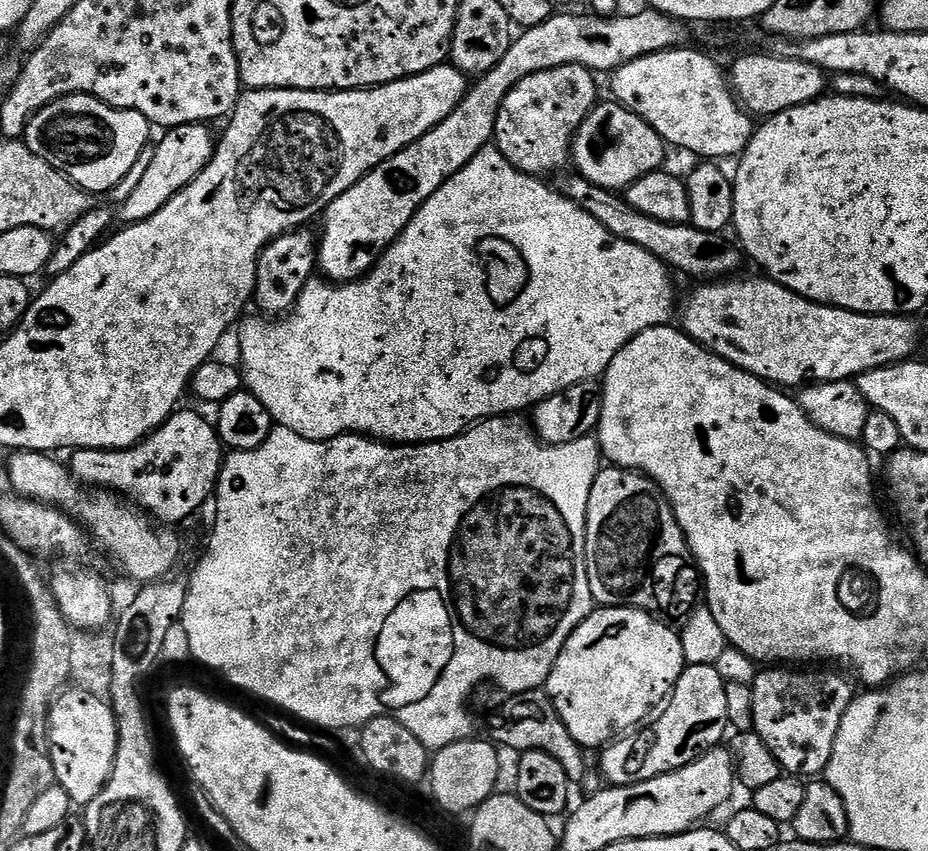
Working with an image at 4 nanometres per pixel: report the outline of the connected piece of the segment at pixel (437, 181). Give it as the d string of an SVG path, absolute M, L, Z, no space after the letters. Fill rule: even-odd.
M643 10L633 16L620 16L613 14L605 17L599 14L587 14L588 16L564 16L568 14L554 14L542 26L525 28L513 39L510 50L502 54L502 62L494 66L494 70L484 73L469 87L460 99L460 104L438 126L434 126L422 138L418 138L410 146L406 146L398 154L394 154L386 162L382 162L376 168L372 168L350 190L346 190L334 202L328 205L322 213L324 220L324 233L318 236L318 268L329 281L347 282L359 280L361 276L367 276L375 266L380 253L386 251L406 230L406 226L414 218L419 208L432 197L436 191L444 185L478 150L489 147L493 143L496 134L496 119L498 110L506 98L506 94L522 78L530 78L530 74L545 72L558 66L577 64L588 69L593 74L611 74L617 68L626 66L626 62L634 62L643 56L668 52L672 48L681 47L688 36L685 21L673 20L672 17Z

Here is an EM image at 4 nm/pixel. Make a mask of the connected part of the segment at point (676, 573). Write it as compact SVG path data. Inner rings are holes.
M601 467L600 473L596 476L594 486L590 490L582 543L584 545L584 569L590 582L590 594L597 605L610 608L641 608L643 612L649 612L655 620L660 620L664 624L671 624L673 626L684 624L688 616L695 611L698 605L696 595L701 595L702 592L700 569L697 568L696 560L692 557L692 551L689 550L686 538L674 518L672 507L668 505L668 499L666 499L663 492L660 491L660 487L649 476L644 476L641 472L631 472L629 468Z

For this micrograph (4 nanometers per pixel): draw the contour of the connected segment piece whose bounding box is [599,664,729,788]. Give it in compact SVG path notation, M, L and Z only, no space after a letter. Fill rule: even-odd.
M714 664L687 665L676 685L672 687L672 694L659 715L651 721L652 728L640 730L645 732L625 734L604 745L599 753L600 772L608 779L605 781L609 785L621 788L627 784L658 778L694 762L723 741L720 739L724 732L729 731L726 718L726 683Z

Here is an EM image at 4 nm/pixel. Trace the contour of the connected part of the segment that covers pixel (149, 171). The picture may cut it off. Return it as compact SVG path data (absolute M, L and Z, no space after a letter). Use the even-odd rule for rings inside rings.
M183 124L177 128L169 128L163 133L164 137L155 144L147 157L146 163L139 169L135 177L136 185L128 192L128 197L124 200L124 205L120 208L120 216L124 219L125 225L137 224L140 220L148 220L162 206L170 202L170 198L177 196L194 177L207 166L212 160L214 151L214 136L208 133L209 125L203 124Z

